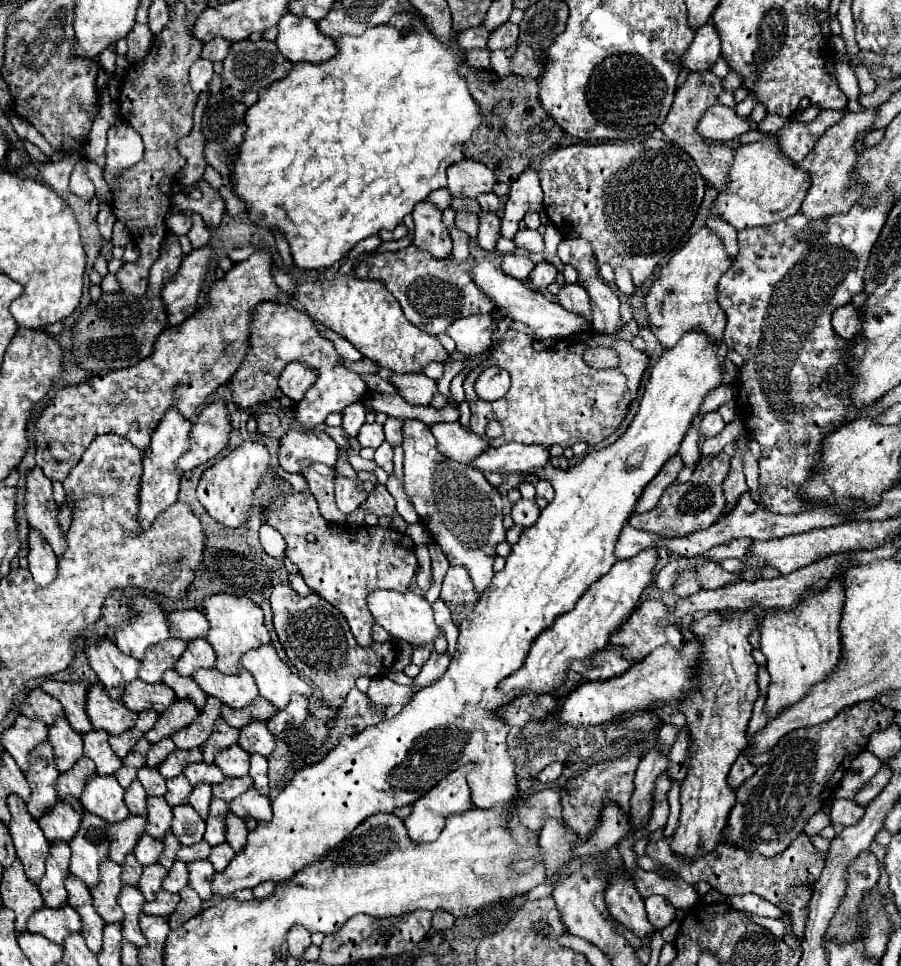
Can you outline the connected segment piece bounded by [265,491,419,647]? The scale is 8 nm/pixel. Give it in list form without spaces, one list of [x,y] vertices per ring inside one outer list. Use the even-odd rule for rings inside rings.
[[[281,493],[265,511],[265,523],[275,527],[285,543],[287,543],[287,557],[299,567],[307,587],[319,593],[325,601],[337,607],[349,624],[355,641],[361,647],[373,645],[371,629],[375,619],[371,611],[367,611],[367,595],[375,589],[393,589],[393,591],[407,591],[411,579],[417,573],[417,557],[413,551],[413,541],[391,529],[375,527],[345,527],[341,531],[327,525],[327,521],[317,511],[315,497],[307,493]],[[313,533],[317,539],[315,543],[307,541],[307,535]]]

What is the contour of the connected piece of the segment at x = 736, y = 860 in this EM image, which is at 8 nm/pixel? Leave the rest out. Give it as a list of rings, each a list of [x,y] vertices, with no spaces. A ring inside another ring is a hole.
[[[805,833],[799,835],[799,839],[795,839],[795,843],[791,843],[791,847],[787,847],[787,851],[783,851],[781,855],[775,855],[773,859],[761,857],[757,853],[747,853],[747,851],[735,849],[727,843],[719,843],[715,851],[709,851],[701,857],[685,859],[685,857],[671,851],[669,839],[661,839],[657,843],[657,847],[647,845],[647,855],[655,857],[657,861],[661,861],[665,865],[671,865],[671,869],[675,869],[675,873],[681,879],[687,879],[687,883],[691,883],[691,885],[705,881],[723,895],[755,893],[755,895],[771,901],[773,905],[781,907],[791,917],[793,927],[795,927],[793,931],[799,937],[803,935],[805,921],[807,921],[807,911],[805,911],[807,901],[809,901],[813,885],[819,879],[821,869],[823,869],[823,859],[813,849],[811,839]]]

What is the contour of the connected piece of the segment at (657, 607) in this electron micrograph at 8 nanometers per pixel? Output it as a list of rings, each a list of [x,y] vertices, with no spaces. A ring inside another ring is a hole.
[[[647,599],[627,619],[627,623],[611,635],[611,645],[623,645],[625,657],[633,661],[645,659],[653,649],[665,643],[681,647],[681,631],[675,625],[661,625],[661,621],[667,621],[669,617],[671,609],[665,603],[657,599]]]

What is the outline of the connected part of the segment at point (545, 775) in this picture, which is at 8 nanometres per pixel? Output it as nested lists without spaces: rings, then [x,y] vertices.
[[[551,763],[551,765],[547,765],[547,767],[537,775],[537,779],[539,779],[541,783],[545,783],[545,785],[551,785],[553,781],[557,781],[557,779],[561,777],[561,771],[563,771],[563,765],[561,765],[561,763]]]

